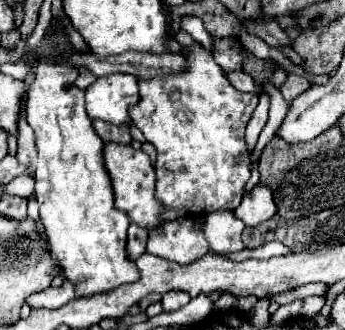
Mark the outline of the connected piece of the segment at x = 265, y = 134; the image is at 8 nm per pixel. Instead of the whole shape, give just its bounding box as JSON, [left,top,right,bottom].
[250,86,288,164]

